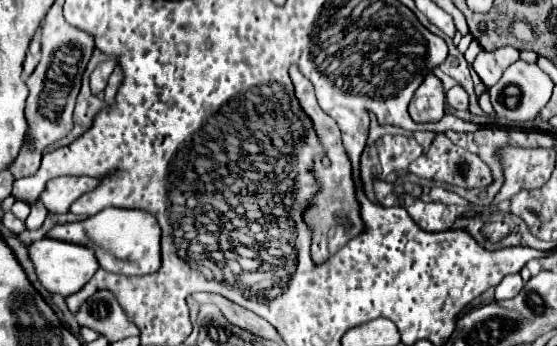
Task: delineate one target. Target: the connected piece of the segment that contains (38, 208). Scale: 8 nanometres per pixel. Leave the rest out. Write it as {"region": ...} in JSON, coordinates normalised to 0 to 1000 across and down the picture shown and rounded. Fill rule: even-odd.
{"region":[[[65,581],[65,587],[57,592],[57,610],[54,610],[50,633],[47,633],[47,662],[68,662],[68,656],[79,645],[83,621],[86,621],[83,598],[79,598],[72,581]]]}

